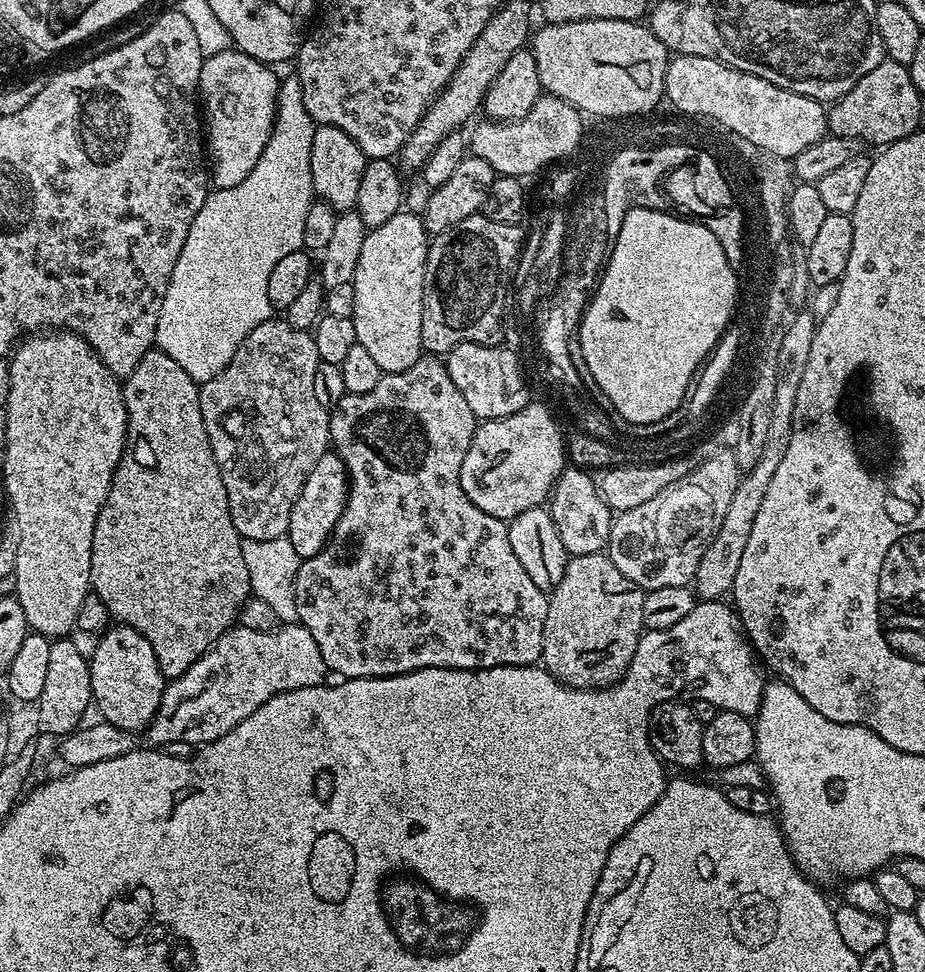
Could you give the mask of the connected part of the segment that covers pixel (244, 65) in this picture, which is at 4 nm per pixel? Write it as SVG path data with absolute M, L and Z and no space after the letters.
M239 50L215 52L202 66L199 99L206 117L206 152L210 157L210 180L216 188L238 186L254 166L258 166L262 150L276 120L276 102L281 81L269 65Z

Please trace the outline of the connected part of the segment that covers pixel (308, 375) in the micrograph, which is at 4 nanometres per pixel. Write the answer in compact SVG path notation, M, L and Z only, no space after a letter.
M269 318L250 334L238 346L234 358L214 378L210 378L205 384L200 385L200 409L202 410L202 422L206 422L206 434L210 438L210 450L214 450L214 462L218 462L218 470L222 474L222 486L226 486L226 498L230 502L230 518L238 530L238 534L245 540L278 540L287 537L290 526L290 510L294 510L294 502L298 502L298 494L302 494L302 486L314 470L314 465L322 454L330 450L330 412L322 402L318 402L314 394L314 374L322 362L318 354L315 335L307 328L295 328L287 319Z

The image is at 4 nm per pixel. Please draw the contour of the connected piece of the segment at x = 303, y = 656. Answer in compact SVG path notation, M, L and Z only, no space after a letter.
M299 622L285 623L274 632L233 626L201 654L190 670L165 683L162 702L148 724L146 737L150 743L156 744L152 746L163 746L170 742L188 742L195 746L212 744L234 730L234 726L250 718L250 714L254 714L258 706L270 702L270 698L295 688L313 688L325 683L327 676L324 675L329 675L329 672L322 658L322 650L318 650L318 642L314 642L310 630L306 630Z

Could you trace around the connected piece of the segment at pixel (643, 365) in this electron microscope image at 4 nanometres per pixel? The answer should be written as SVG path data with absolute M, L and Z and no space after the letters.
M634 207L630 209L622 222L621 233L618 234L611 246L613 246L612 257L609 258L608 264L606 260L606 267L603 269L600 282L584 311L583 319L578 324L578 340L580 338L580 354L578 352L578 356L591 383L593 385L596 383L604 391L605 398L609 400L607 403L612 408L619 406L620 412L624 412L624 416L632 416L632 420L656 420L656 416L664 416L664 412L668 412L668 408L672 408L672 404L676 404L676 400L680 400L680 392L684 392L684 380L689 380L688 372L696 365L698 354L703 354L706 345L712 344L714 330L719 330L720 323L728 317L730 273L722 262L720 248L714 247L713 240L704 240L704 232L696 229L693 221L667 216L660 208Z

